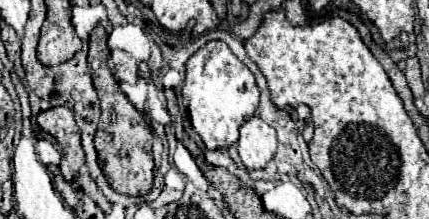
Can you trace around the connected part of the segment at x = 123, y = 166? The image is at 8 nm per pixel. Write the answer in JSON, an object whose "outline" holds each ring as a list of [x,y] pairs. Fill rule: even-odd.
{"outline":[[[97,26],[89,36],[87,62],[93,76],[93,86],[101,102],[101,122],[95,132],[95,150],[99,156],[99,166],[115,192],[127,196],[145,196],[151,192],[153,186],[153,134],[143,116],[119,90],[119,84],[107,66],[107,52],[107,32],[103,26]]]}

